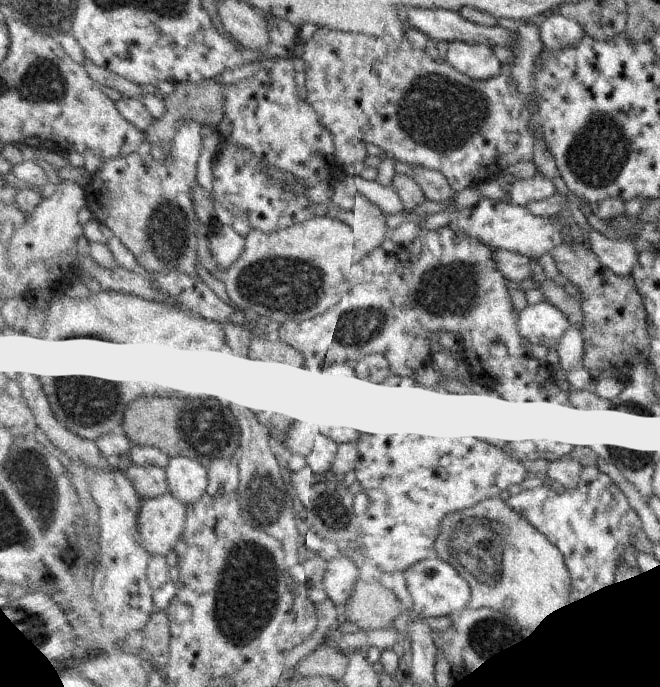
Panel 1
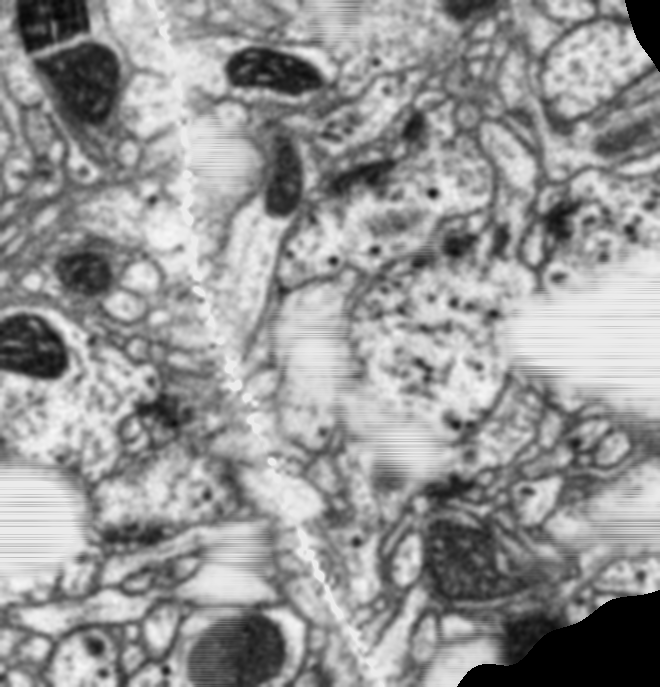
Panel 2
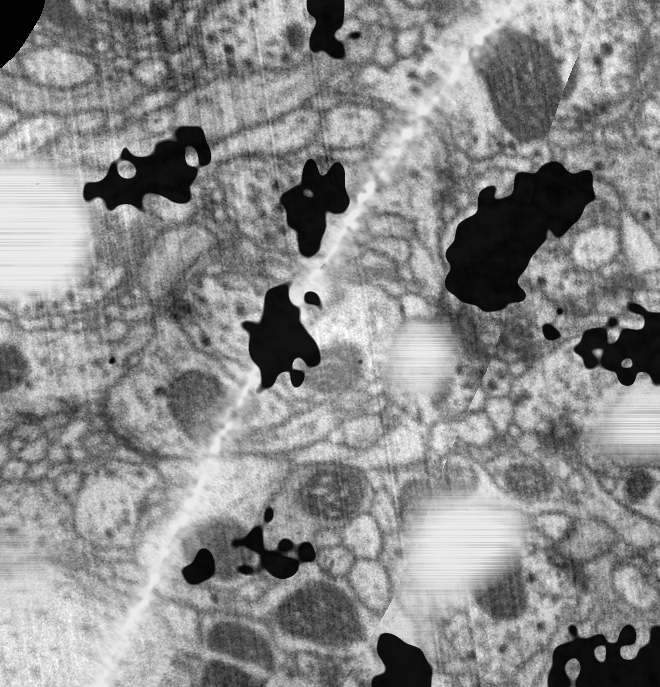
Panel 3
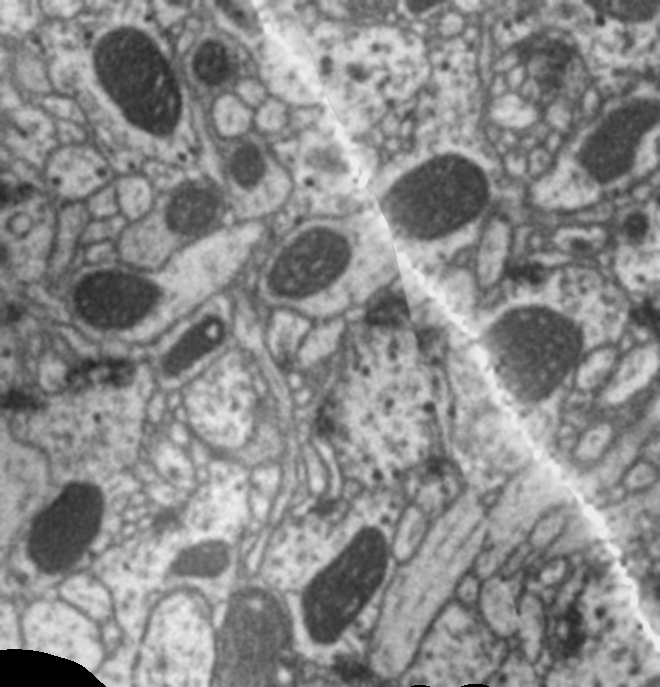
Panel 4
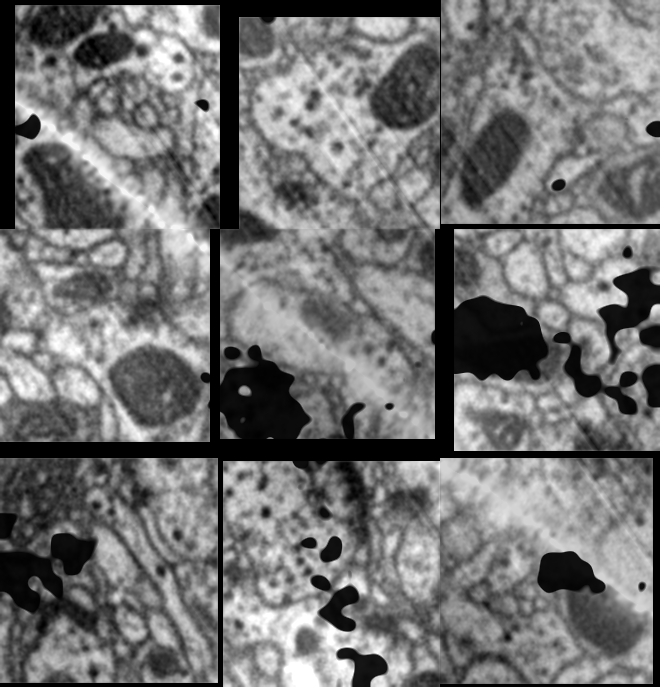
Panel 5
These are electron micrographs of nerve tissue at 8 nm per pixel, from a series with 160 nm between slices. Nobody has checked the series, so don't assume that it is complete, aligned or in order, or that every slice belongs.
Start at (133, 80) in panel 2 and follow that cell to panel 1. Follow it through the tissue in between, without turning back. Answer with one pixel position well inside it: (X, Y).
(159, 522)

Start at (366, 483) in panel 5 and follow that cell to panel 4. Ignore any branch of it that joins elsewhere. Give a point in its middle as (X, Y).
(285, 328)

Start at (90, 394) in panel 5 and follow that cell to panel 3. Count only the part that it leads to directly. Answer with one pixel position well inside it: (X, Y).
(350, 125)

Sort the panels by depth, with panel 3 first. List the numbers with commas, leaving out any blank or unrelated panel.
3, 1, 4, 5, 2

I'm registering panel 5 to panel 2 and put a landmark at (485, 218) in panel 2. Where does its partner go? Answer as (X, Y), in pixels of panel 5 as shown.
(382, 562)

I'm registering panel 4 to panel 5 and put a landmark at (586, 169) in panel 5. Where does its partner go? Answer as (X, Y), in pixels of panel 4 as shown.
(57, 108)

